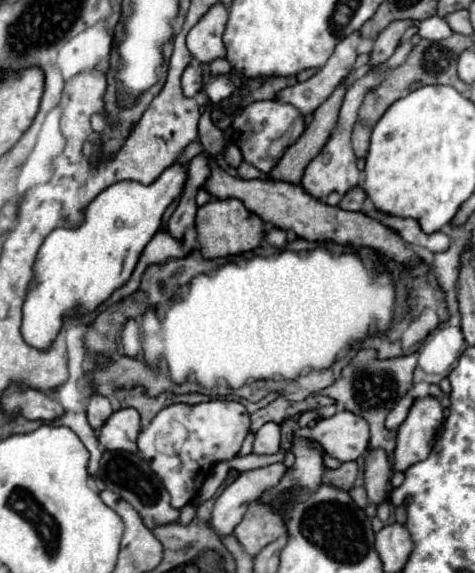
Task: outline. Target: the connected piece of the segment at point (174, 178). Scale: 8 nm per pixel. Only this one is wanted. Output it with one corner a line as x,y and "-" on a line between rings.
175,161
151,185
115,183
109,189
105,189
85,209
85,223
79,229
55,229
45,239
45,243
39,251
39,257
37,257
37,265
35,265
35,281
29,287
29,293
27,293
27,299
23,305
21,333
29,345
33,345
37,349
47,349
61,329
63,315
93,311
117,287
121,287
131,277
131,271
135,269
135,263
137,263
143,247
151,241
151,237
161,227
161,217
163,217
165,209
181,195
185,181
187,181
187,165

